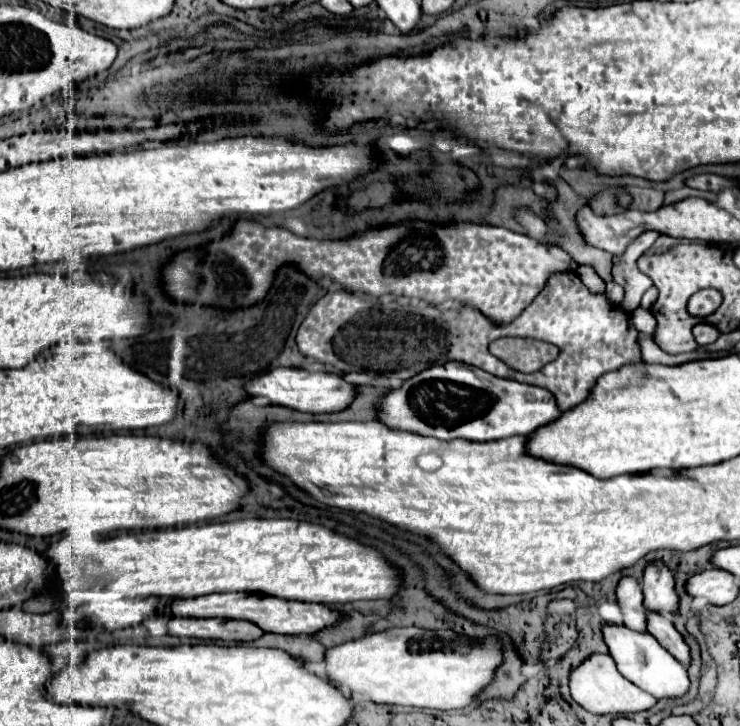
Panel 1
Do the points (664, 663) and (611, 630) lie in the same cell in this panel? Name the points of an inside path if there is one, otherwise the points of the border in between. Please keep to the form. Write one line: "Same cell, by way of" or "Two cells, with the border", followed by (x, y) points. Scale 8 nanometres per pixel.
Same cell, by way of (640, 641)

